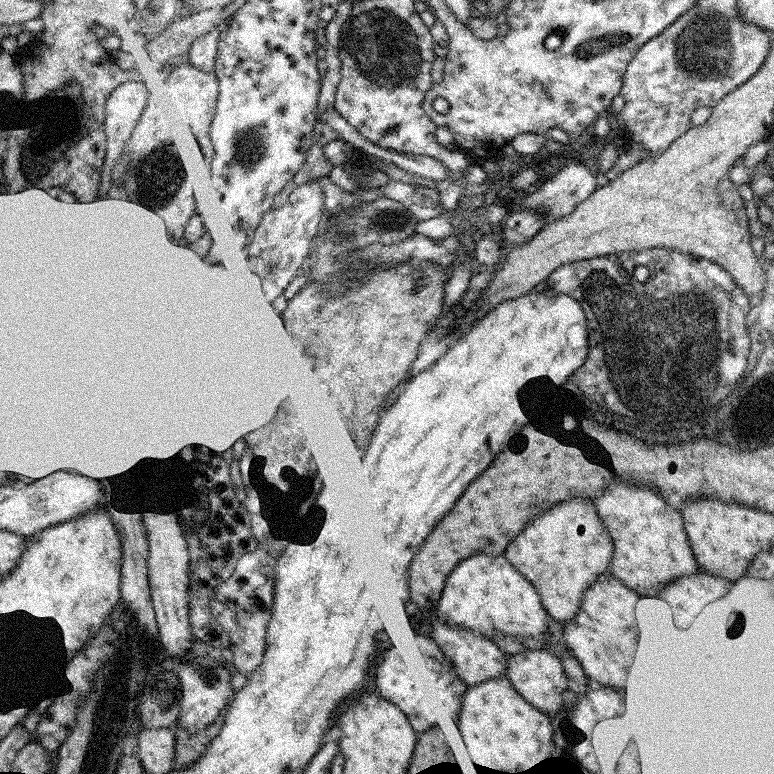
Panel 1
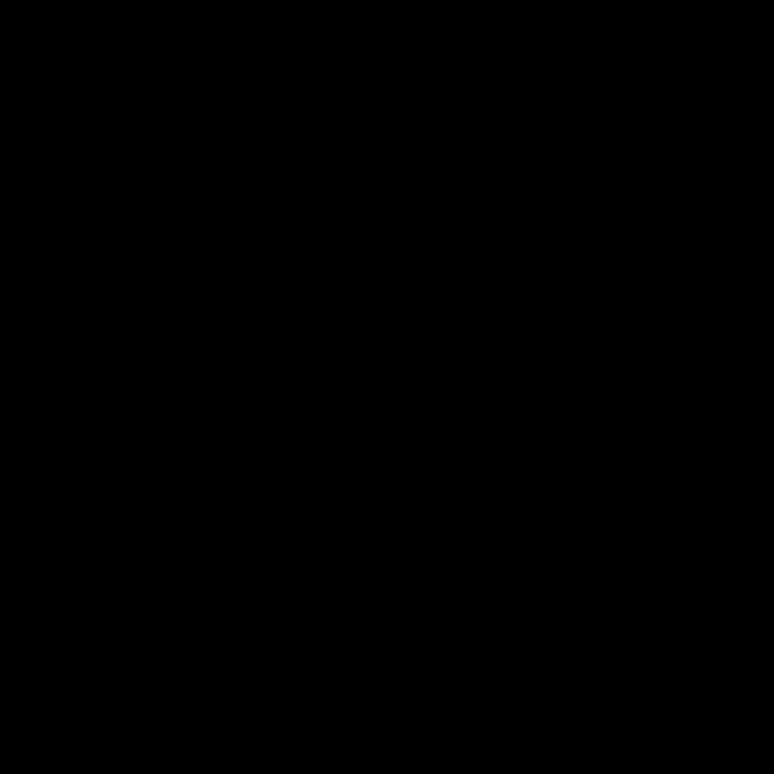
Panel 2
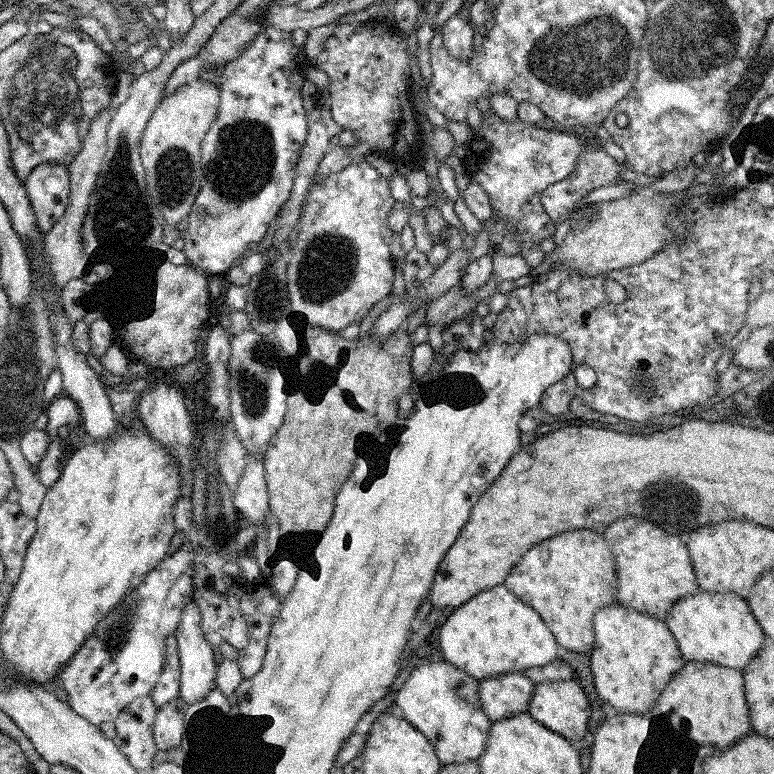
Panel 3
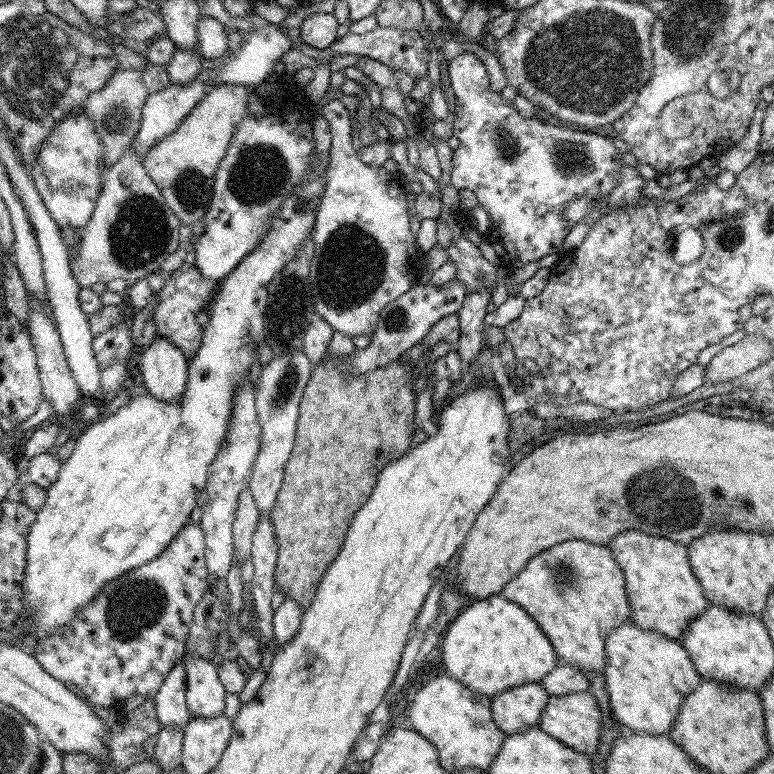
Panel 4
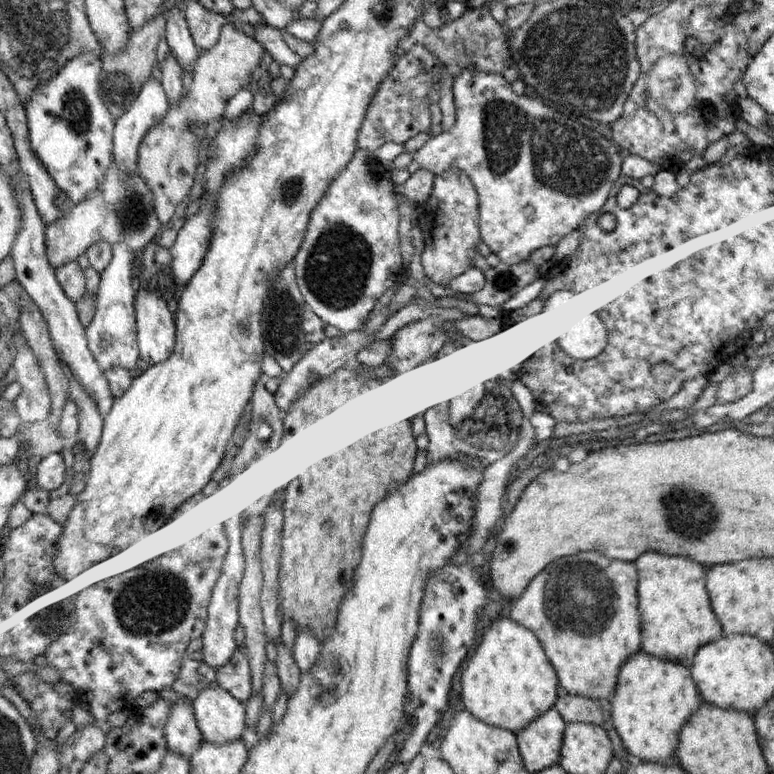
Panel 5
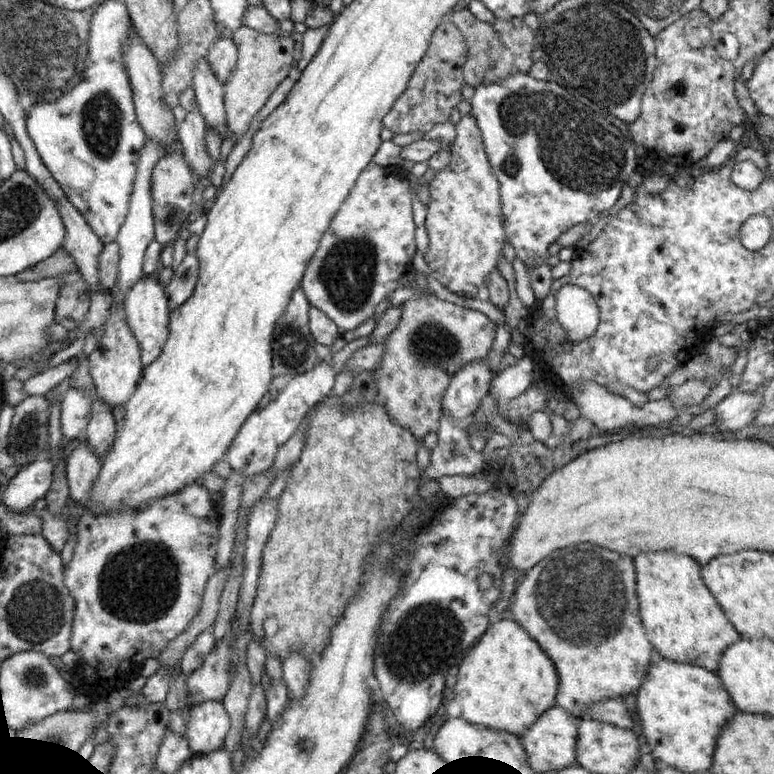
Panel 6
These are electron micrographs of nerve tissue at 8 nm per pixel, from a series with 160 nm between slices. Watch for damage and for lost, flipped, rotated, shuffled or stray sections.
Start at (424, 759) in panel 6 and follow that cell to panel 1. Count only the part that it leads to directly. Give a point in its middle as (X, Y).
(378, 743)

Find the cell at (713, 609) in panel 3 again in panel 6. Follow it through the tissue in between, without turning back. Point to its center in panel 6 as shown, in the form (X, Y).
(764, 678)

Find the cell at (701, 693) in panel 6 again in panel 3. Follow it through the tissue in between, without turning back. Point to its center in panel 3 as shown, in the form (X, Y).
(635, 657)

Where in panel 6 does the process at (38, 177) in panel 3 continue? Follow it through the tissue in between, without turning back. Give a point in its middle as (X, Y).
(90, 141)

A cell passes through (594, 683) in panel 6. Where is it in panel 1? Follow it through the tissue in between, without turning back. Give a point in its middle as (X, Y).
(568, 550)

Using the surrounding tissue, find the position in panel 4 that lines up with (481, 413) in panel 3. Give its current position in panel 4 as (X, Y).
(481, 420)

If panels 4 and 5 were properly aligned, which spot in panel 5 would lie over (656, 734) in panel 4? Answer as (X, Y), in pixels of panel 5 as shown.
(643, 743)

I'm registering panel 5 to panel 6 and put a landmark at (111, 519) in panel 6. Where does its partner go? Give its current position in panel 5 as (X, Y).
(121, 514)

